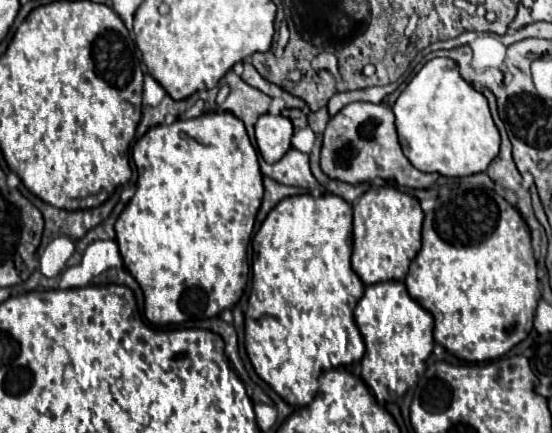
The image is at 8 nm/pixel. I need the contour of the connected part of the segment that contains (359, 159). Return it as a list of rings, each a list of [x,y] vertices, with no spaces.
[[[350,103],[342,111],[338,111],[326,125],[324,143],[320,151],[320,167],[322,171],[336,181],[362,185],[372,179],[396,181],[402,187],[410,189],[428,189],[440,175],[422,173],[404,157],[396,127],[394,113],[384,103]]]

